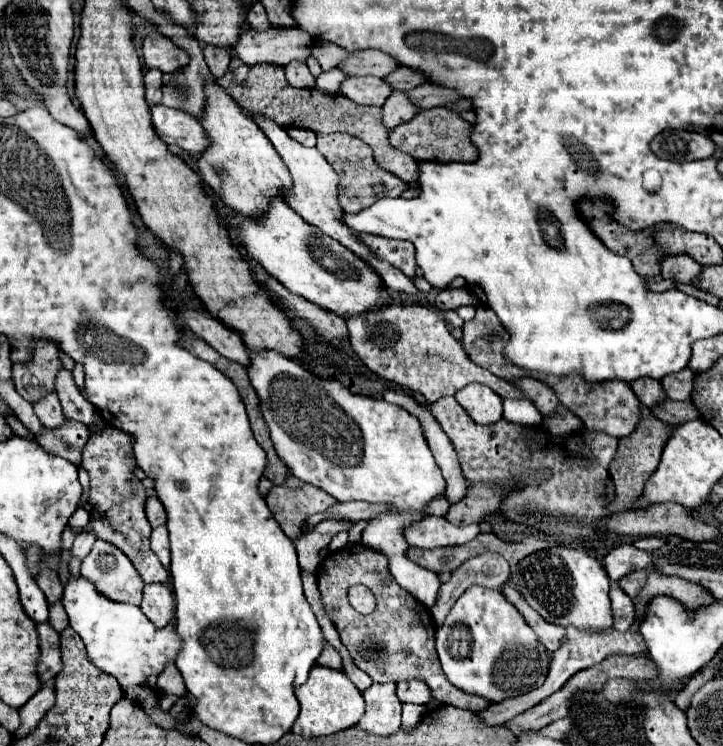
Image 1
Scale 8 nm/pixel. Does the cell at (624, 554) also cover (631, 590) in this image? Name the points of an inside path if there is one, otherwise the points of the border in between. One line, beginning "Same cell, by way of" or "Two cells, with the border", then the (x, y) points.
Two cells, with the border (617, 582), (619, 582), (619, 579), (622, 579), (625, 575), (631, 574), (632, 572), (638, 571), (639, 569), (648, 570)

